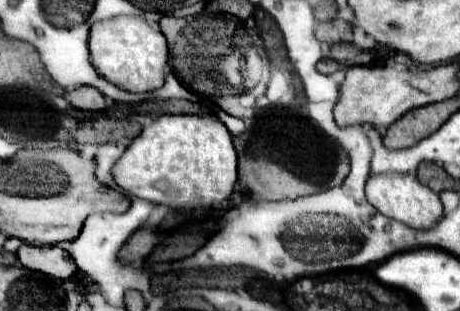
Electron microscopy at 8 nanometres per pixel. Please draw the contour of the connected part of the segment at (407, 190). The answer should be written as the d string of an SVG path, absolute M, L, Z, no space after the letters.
M383 172L383 174L373 174L367 180L365 186L367 200L385 216L395 218L403 224L409 224L419 230L433 228L437 220L443 216L443 204L439 200L439 194L433 192L429 186L421 184L417 176L411 174L399 174L399 172Z

